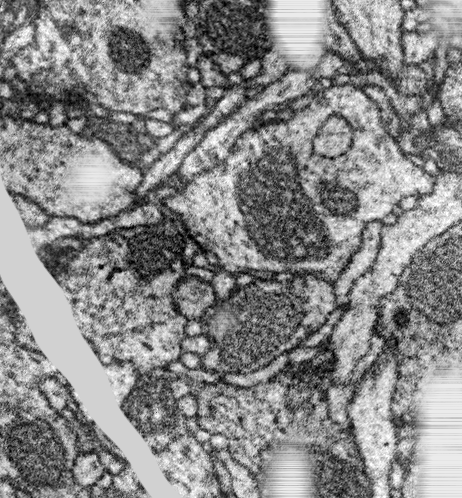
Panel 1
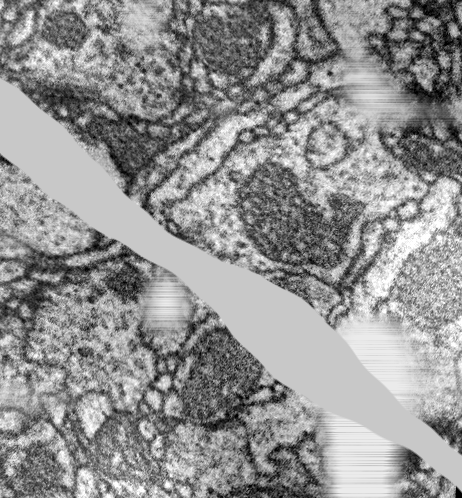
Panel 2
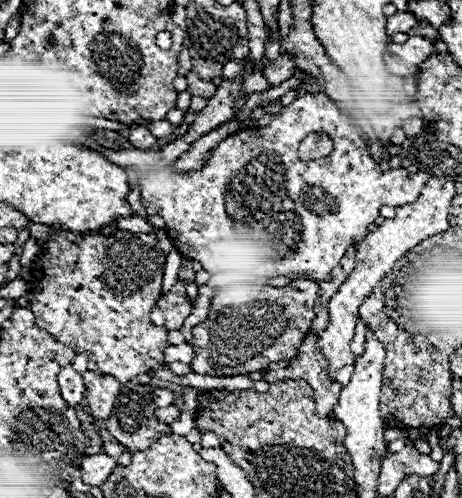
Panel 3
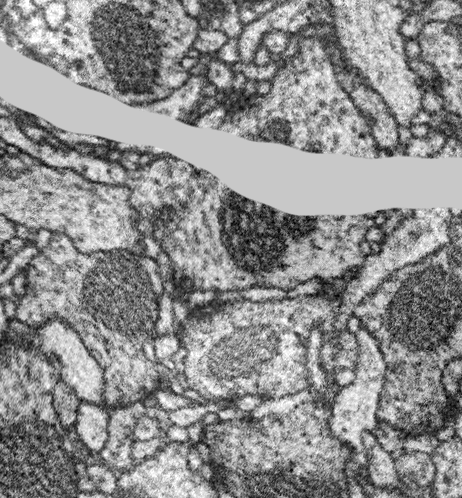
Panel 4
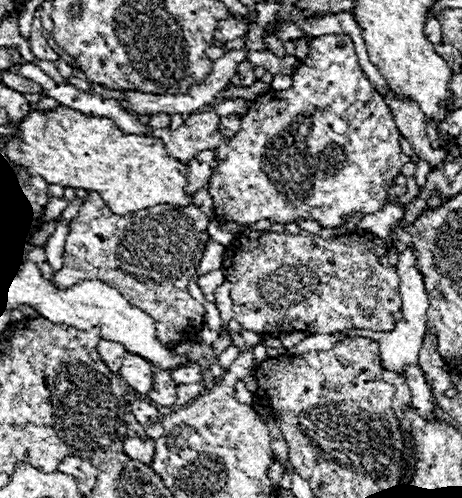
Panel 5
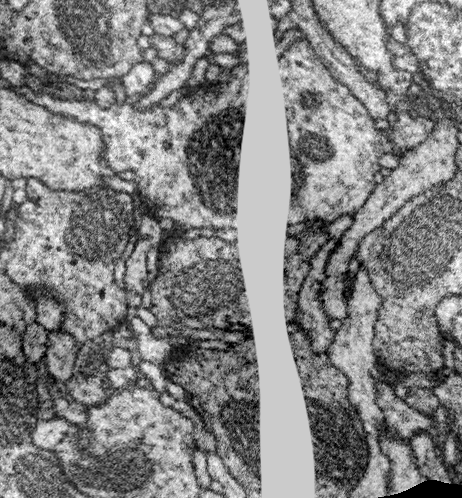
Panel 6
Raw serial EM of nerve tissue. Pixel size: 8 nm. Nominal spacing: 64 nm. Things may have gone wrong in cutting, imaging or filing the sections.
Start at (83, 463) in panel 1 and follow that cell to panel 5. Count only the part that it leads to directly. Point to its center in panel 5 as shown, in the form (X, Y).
(141, 450)

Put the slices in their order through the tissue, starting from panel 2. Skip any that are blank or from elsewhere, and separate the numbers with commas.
2, 1, 3, 6, 4, 5

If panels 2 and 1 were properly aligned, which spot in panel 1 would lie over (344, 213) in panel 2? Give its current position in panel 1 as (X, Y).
(344, 209)

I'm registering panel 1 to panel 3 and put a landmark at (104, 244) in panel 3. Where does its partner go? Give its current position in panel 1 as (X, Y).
(122, 235)

